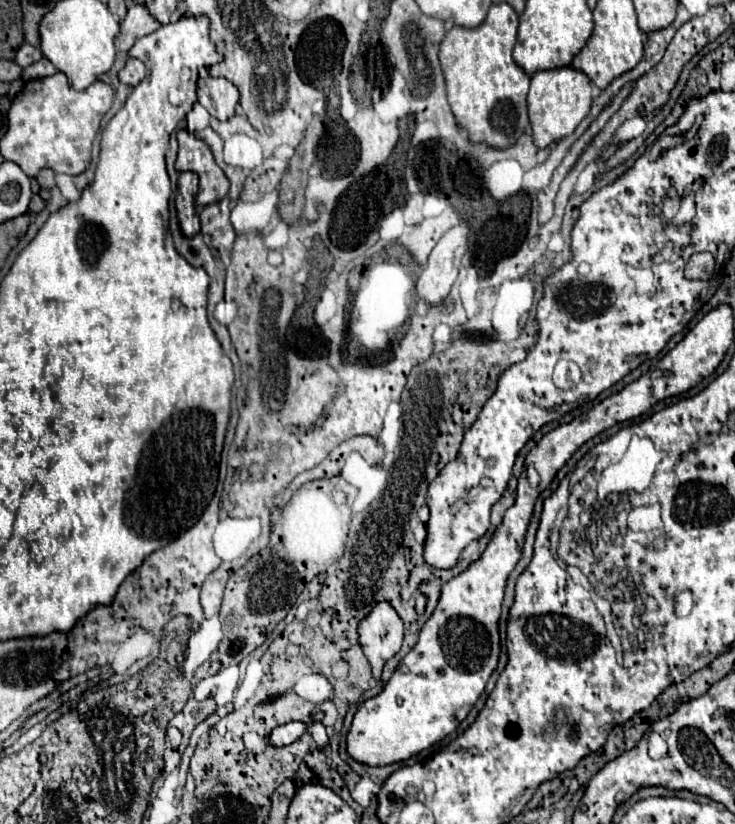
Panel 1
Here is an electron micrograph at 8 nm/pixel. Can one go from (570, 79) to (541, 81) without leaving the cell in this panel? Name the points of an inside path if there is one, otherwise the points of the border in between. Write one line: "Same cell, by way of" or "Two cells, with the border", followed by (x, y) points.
Same cell, by way of (555, 76)

